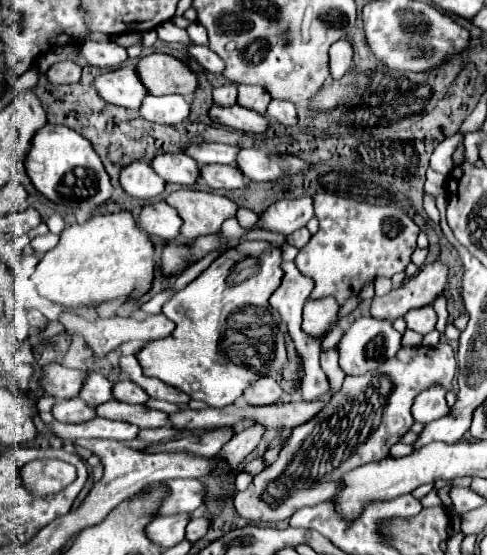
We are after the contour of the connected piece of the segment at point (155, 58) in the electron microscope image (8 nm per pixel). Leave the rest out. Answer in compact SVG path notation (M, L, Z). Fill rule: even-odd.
M151 53L141 57L135 71L149 95L179 93L189 97L197 87L195 73L183 65L183 61L165 53Z

